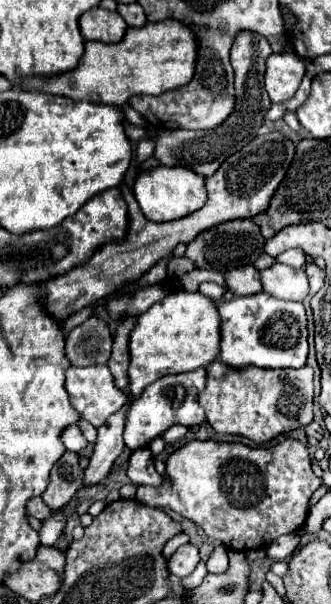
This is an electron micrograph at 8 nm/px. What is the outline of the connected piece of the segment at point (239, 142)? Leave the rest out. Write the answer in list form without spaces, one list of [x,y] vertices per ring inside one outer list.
[[[242,29],[238,35],[236,35],[236,41],[232,45],[232,67],[234,67],[234,73],[236,73],[236,81],[234,81],[234,87],[236,87],[236,105],[234,105],[234,111],[230,113],[230,117],[210,129],[210,131],[186,131],[186,129],[174,129],[174,131],[156,131],[156,147],[154,147],[154,159],[166,167],[192,167],[192,171],[208,177],[212,173],[216,173],[216,169],[222,165],[222,161],[230,155],[230,153],[236,153],[240,147],[248,145],[252,139],[256,139],[256,133],[258,129],[264,125],[264,115],[268,113],[270,109],[270,99],[268,99],[268,93],[264,89],[264,71],[266,71],[266,59],[268,55],[272,53],[270,49],[270,43],[264,35],[256,33],[256,31],[250,31],[250,29]]]

